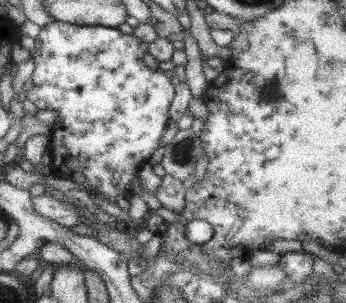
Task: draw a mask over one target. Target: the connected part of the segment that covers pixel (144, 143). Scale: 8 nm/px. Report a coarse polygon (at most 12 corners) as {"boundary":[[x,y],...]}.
{"boundary":[[54,20],[33,88],[52,174],[112,203],[176,93],[120,28]]}

